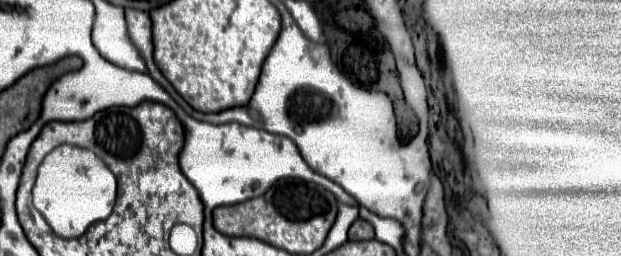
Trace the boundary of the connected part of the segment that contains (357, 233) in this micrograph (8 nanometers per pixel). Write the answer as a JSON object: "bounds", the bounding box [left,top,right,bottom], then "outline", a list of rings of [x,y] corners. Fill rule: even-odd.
{"bounds":[348,218,374,240],"outline":[[[358,218],[358,220],[350,226],[348,238],[350,238],[350,240],[370,240],[370,238],[374,238],[374,228],[372,228],[370,222]]]}

